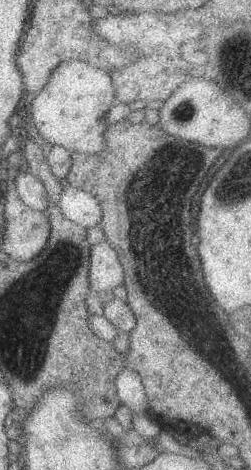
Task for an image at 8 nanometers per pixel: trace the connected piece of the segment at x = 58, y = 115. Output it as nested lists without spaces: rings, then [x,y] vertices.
[[[70,60],[58,64],[50,76],[46,86],[28,101],[27,111],[32,115],[34,129],[52,147],[58,146],[71,154],[100,155],[106,148],[104,132],[108,127],[106,112],[110,111],[114,102],[112,82],[104,70],[98,70],[86,62]]]

